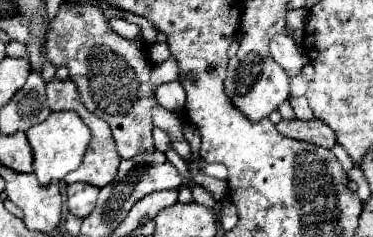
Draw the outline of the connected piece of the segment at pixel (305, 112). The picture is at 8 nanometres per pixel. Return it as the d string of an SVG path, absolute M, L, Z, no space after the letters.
M301 96L301 98L291 98L289 102L291 102L291 106L293 106L293 110L295 110L295 114L297 114L299 120L315 120L315 114L313 114L313 110L309 108L305 96Z

